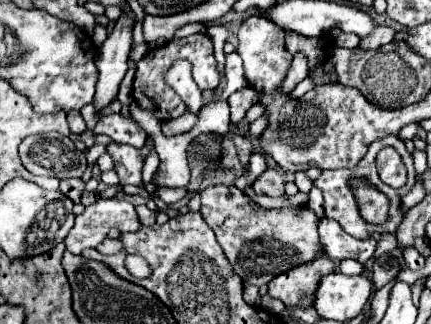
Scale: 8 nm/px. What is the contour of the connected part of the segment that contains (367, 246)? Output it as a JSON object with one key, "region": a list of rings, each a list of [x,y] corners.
{"region":[[[324,217],[318,225],[320,231],[320,241],[324,245],[326,257],[332,261],[342,261],[342,259],[356,259],[360,263],[368,263],[376,251],[376,241],[374,239],[354,239],[342,227],[338,221]]]}

